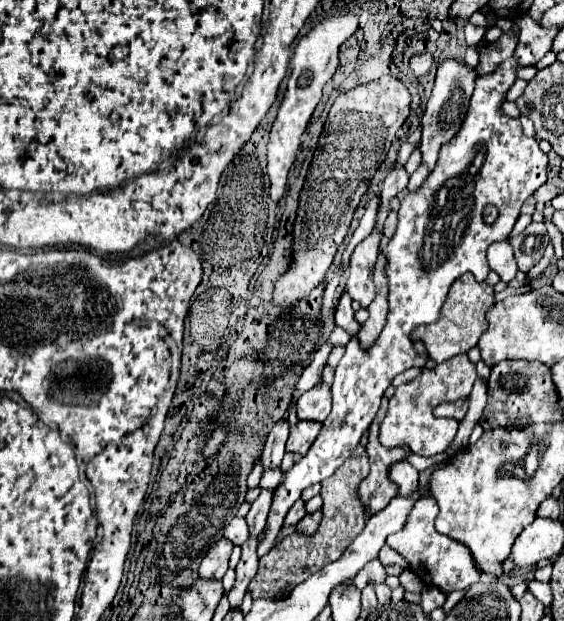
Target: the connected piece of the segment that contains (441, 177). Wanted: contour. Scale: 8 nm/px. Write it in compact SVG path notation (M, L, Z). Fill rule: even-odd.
M506 59L494 73L476 79L468 115L458 131L458 137L442 149L438 169L428 175L418 191L408 193L402 201L398 211L398 229L390 243L382 249L388 257L388 321L370 349L362 349L358 337L350 339L346 345L346 353L334 373L330 417L324 421L324 427L306 457L302 457L286 473L284 483L276 487L274 505L266 525L268 531L264 541L258 543L258 557L272 549L286 511L300 499L300 491L328 479L350 457L362 435L368 433L392 379L410 367L422 367L426 363L426 357L418 355L412 347L410 333L418 325L438 321L448 289L460 275L470 271L478 281L486 279L490 271L486 249L490 243L502 241L510 235L522 203L546 183L548 155L540 149L534 137L526 137L522 133L518 119L504 115L500 109L506 99L506 91L516 79L516 69L518 63L514 59ZM486 205L494 205L498 209L498 219L494 223L484 221L482 211Z

